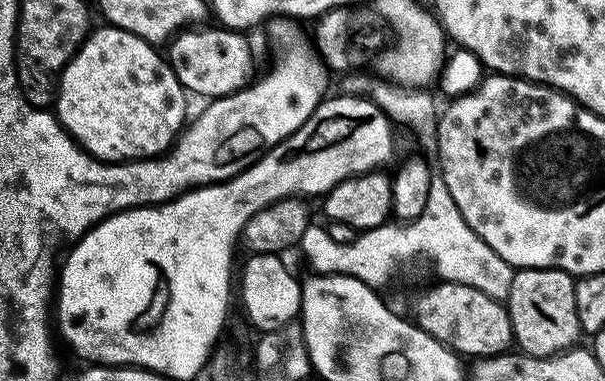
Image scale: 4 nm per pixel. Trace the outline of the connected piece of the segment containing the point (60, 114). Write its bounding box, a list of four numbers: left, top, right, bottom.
[53,24,188,162]

